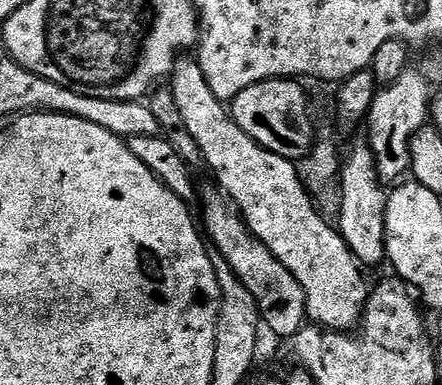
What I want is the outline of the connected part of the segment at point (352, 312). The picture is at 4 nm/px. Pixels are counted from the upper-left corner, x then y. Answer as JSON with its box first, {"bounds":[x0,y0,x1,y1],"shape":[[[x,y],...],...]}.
{"bounds":[170,56,370,332],"shape":[[[188,56],[177,58],[172,64],[170,83],[171,82],[172,94],[170,94],[170,100],[174,104],[178,104],[178,112],[182,112],[182,124],[186,124],[186,132],[190,132],[190,136],[194,136],[194,144],[198,144],[198,148],[204,157],[204,166],[207,167],[207,169],[212,169],[213,172],[216,173],[216,179],[214,179],[215,185],[223,191],[233,207],[238,208],[240,217],[244,219],[248,229],[252,231],[252,235],[255,236],[263,246],[270,248],[270,252],[274,252],[274,256],[279,262],[292,273],[294,280],[298,280],[298,284],[302,286],[302,292],[306,296],[306,308],[308,309],[307,317],[311,319],[315,325],[323,326],[326,330],[335,330],[337,332],[351,331],[353,327],[359,323],[360,315],[363,311],[365,302],[368,301],[370,290],[367,285],[364,287],[364,278],[360,275],[360,273],[362,273],[361,267],[358,265],[356,258],[353,257],[347,244],[342,240],[339,229],[337,229],[333,223],[331,226],[331,224],[316,211],[316,206],[312,203],[311,198],[313,195],[310,193],[309,187],[306,185],[301,171],[298,169],[297,163],[293,161],[293,159],[283,158],[274,152],[270,152],[266,148],[262,148],[250,136],[246,136],[246,132],[242,132],[242,128],[238,128],[238,124],[232,119],[231,113],[226,109],[225,103],[220,102],[218,98],[214,96],[214,92],[210,92],[210,84],[206,84],[206,80],[202,76],[202,68],[200,67],[199,62]]]}

